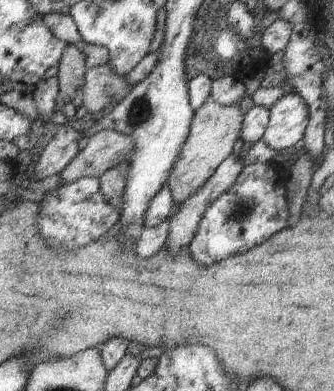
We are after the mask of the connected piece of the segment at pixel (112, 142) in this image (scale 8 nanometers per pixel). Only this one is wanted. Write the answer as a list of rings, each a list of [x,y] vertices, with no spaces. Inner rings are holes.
[[[105,129],[93,133],[83,151],[79,151],[71,163],[60,173],[62,183],[105,174],[111,167],[133,159],[133,139],[114,130]]]

